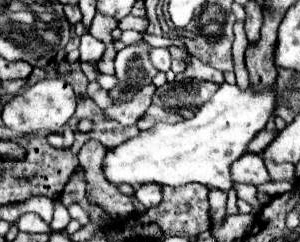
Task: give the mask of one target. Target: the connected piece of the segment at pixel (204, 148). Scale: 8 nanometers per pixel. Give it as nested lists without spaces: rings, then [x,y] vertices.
[[[223,82],[213,98],[207,100],[193,118],[177,124],[155,124],[147,132],[141,132],[121,146],[107,150],[105,178],[111,184],[129,184],[133,188],[151,182],[167,186],[199,182],[227,192],[233,184],[229,176],[231,162],[243,156],[247,144],[267,126],[269,118],[279,108],[279,100],[281,92],[275,86],[255,92],[253,86],[241,90],[237,84]]]

